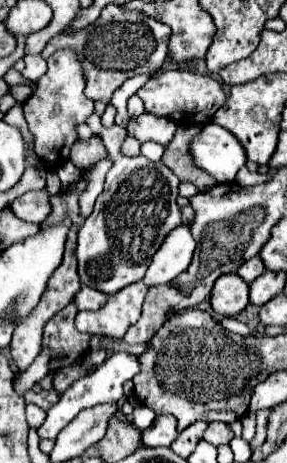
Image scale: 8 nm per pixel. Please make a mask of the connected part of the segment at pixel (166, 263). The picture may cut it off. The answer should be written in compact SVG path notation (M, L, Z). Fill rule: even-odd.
M182 223L178 225L178 229L172 229L166 235L166 241L158 249L158 253L152 257L144 283L148 287L170 283L190 265L192 253L194 253L194 239L190 235L190 229Z

